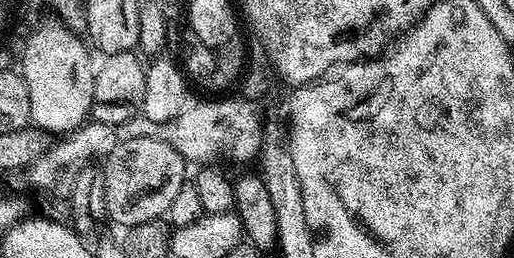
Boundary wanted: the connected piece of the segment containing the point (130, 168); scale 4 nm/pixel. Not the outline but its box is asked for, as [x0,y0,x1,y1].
[100,138,188,229]

